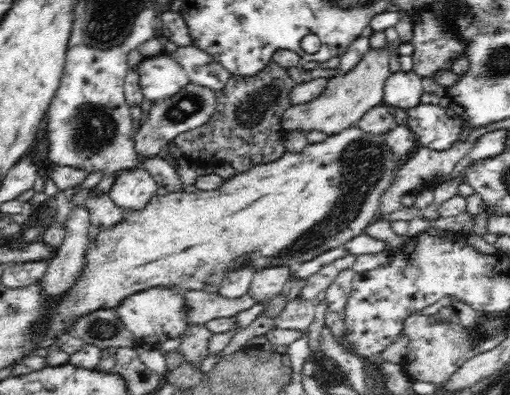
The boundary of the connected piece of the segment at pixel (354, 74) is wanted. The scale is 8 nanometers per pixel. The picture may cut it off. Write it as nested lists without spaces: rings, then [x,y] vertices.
[[[387,44],[386,47],[370,47],[368,53],[363,55],[363,58],[349,72],[328,80],[326,89],[320,97],[307,104],[287,108],[281,118],[283,132],[301,129],[307,132],[322,130],[328,135],[337,134],[351,127],[368,110],[381,105],[386,80],[391,76],[389,66],[393,58],[393,49]]]

